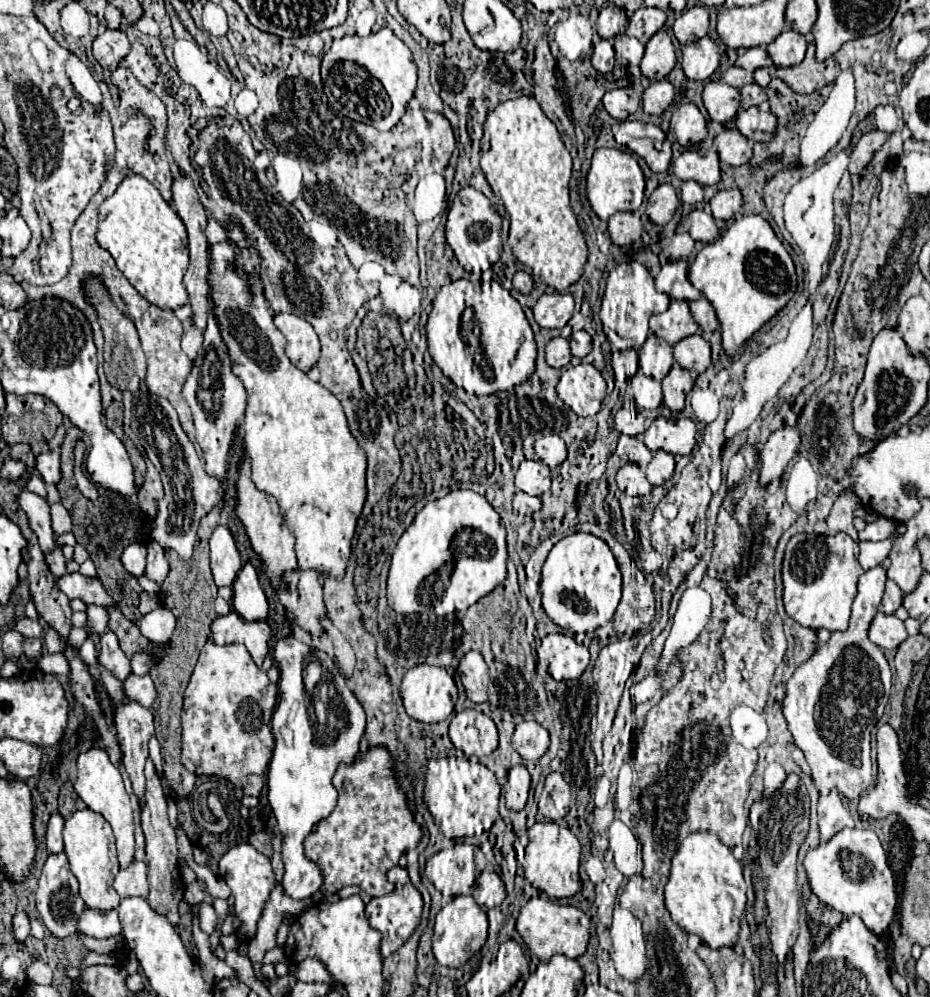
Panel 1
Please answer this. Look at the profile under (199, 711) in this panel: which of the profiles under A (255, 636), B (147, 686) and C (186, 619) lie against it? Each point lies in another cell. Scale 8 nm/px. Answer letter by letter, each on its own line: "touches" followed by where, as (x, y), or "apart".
A: touches (240, 644)
B: apart
C: touches (181, 742)

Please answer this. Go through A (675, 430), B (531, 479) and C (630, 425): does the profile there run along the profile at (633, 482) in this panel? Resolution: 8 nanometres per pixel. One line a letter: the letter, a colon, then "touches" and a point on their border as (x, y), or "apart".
A: apart
B: apart
C: apart

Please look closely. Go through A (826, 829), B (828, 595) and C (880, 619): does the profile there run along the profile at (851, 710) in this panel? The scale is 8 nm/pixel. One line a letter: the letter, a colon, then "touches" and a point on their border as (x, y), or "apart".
A: touches (830, 791)
B: touches (851, 606)
C: touches (868, 635)

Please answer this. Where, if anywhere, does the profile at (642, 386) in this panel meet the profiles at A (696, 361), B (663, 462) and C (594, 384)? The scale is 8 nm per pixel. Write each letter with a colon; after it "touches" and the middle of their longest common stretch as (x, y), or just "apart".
A: apart
B: apart
C: apart

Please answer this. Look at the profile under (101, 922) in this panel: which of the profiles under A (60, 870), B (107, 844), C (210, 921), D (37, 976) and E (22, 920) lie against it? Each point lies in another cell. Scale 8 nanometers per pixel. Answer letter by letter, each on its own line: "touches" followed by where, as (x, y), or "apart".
A: touches (78, 918)
B: touches (100, 910)
C: apart
D: apart
E: apart

